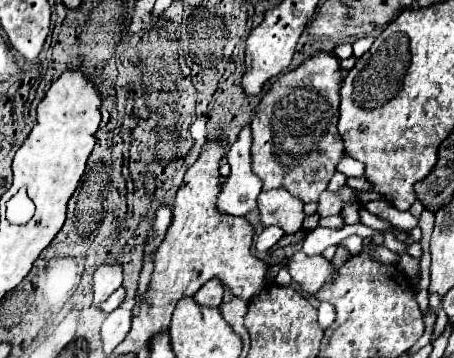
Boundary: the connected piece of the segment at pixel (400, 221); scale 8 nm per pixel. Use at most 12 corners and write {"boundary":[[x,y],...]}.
{"boundary":[[383,200],[367,202],[365,208],[401,230],[417,228],[409,210],[397,210]]}

